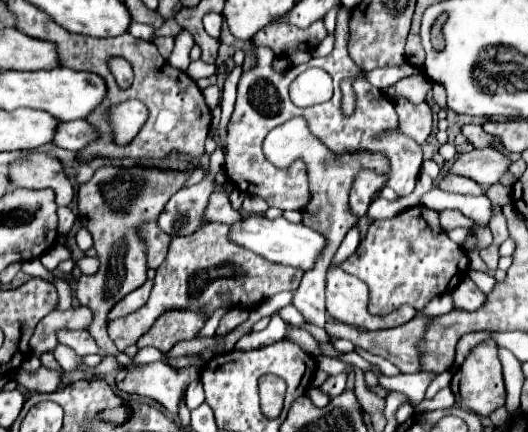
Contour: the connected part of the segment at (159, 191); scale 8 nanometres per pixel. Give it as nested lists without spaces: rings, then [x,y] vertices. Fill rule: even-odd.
[[[100,167],[94,177],[84,183],[78,189],[78,209],[80,209],[80,219],[82,225],[92,233],[94,237],[94,249],[100,251],[100,269],[94,275],[80,275],[74,287],[74,295],[78,299],[80,305],[88,307],[92,311],[92,323],[88,325],[88,333],[96,339],[96,343],[106,349],[106,351],[116,351],[114,343],[108,337],[106,331],[106,315],[108,311],[114,307],[114,303],[118,303],[120,299],[124,299],[130,291],[138,289],[144,281],[146,281],[146,253],[144,253],[144,243],[138,237],[138,227],[144,221],[156,221],[160,211],[164,209],[164,205],[168,203],[168,199],[180,191],[180,187],[184,185],[184,181],[188,179],[190,173],[176,173],[176,171],[158,171],[158,169],[142,169],[142,167],[132,167],[132,169],[120,169],[120,167]]]

